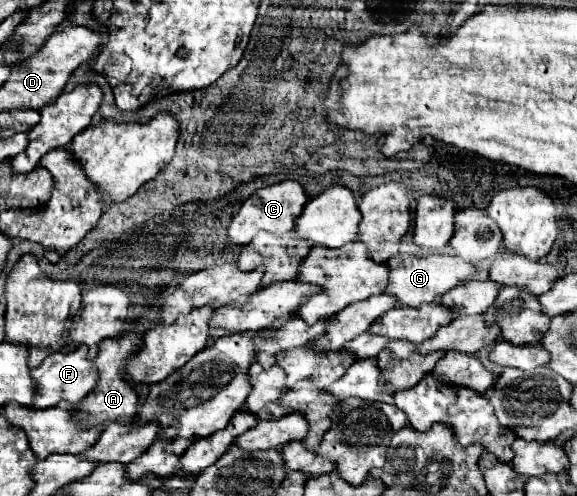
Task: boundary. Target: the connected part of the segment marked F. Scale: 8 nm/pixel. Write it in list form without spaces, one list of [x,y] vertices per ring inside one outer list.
[[[81,346],[69,354],[55,352],[47,356],[39,368],[31,370],[31,376],[39,386],[39,394],[33,400],[33,408],[51,408],[57,406],[59,400],[65,400],[69,404],[79,404],[97,384],[97,364],[95,360],[87,358],[87,350]]]

